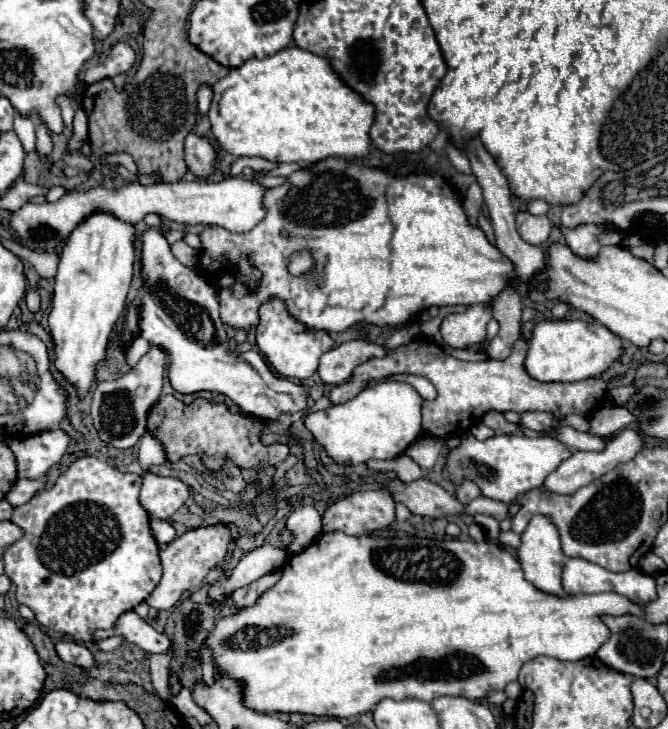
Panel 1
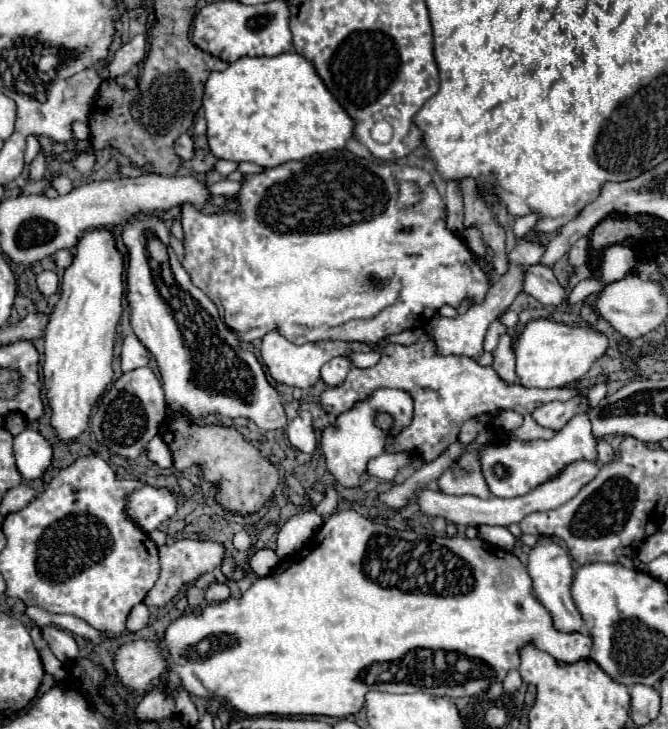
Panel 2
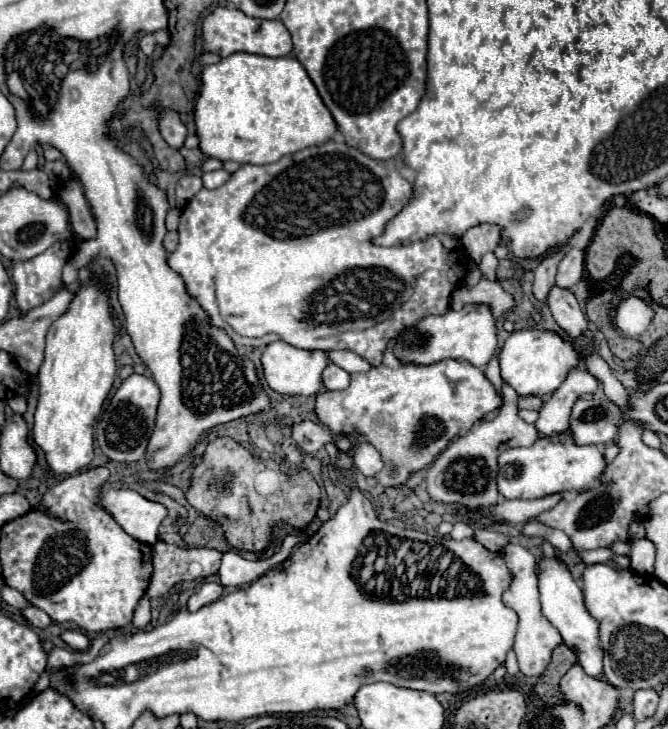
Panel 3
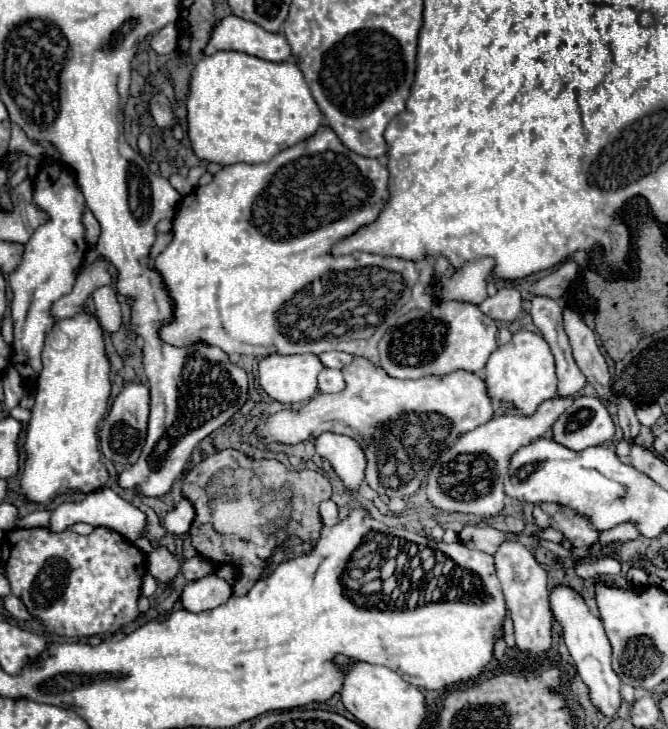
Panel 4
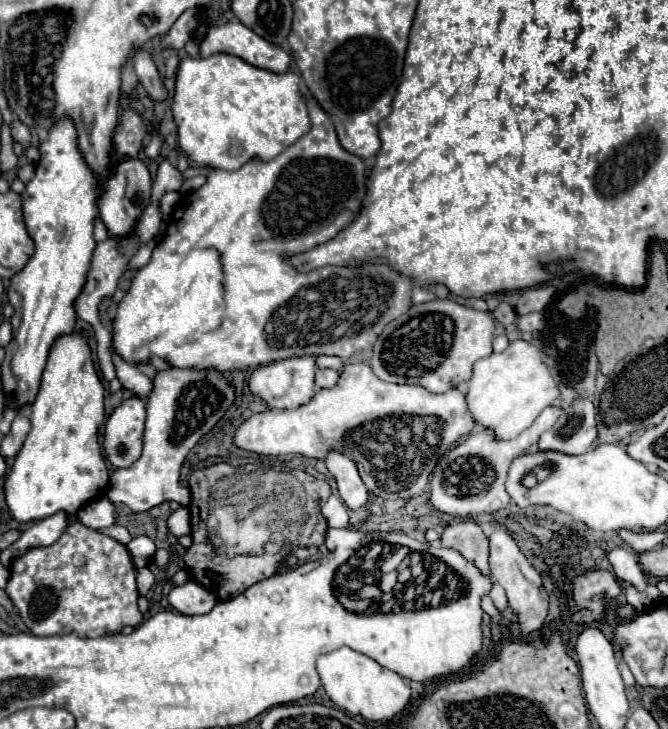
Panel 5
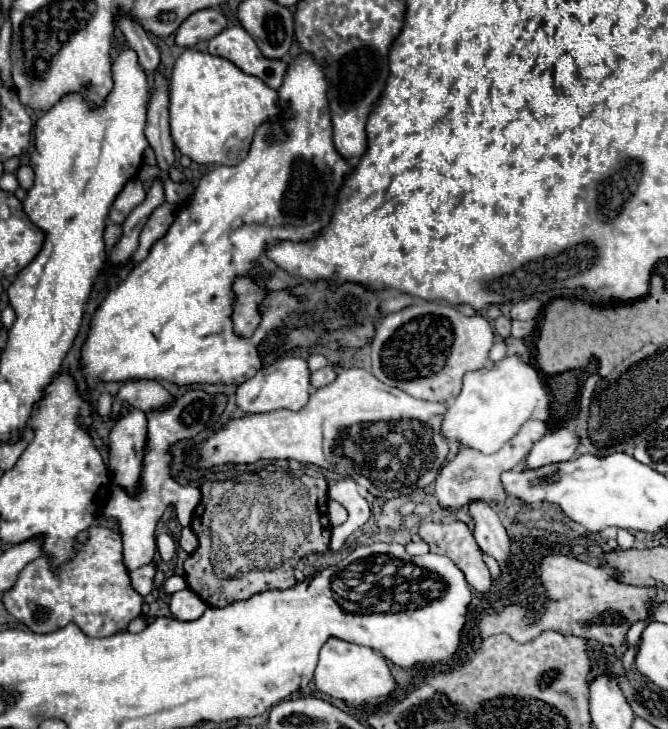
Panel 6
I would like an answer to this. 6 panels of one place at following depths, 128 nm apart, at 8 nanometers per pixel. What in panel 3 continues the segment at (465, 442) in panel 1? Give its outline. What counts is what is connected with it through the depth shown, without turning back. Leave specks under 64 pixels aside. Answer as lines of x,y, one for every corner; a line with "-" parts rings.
572,432
542,436
528,448
510,448
498,456
498,492
504,498
540,498
554,492
594,488
604,472
604,456
598,446
578,446

